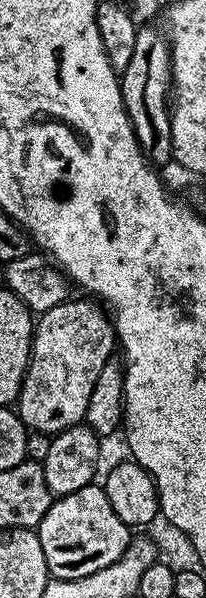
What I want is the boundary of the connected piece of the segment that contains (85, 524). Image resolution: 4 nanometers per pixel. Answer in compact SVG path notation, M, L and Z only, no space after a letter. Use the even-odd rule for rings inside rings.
M53 499L46 518L42 518L44 526L44 547L48 571L57 580L73 580L86 578L106 566L110 562L118 562L122 554L126 554L126 546L134 538L130 525L122 522L118 514L112 520L92 520L92 516L68 516L68 512L60 512L60 504Z

